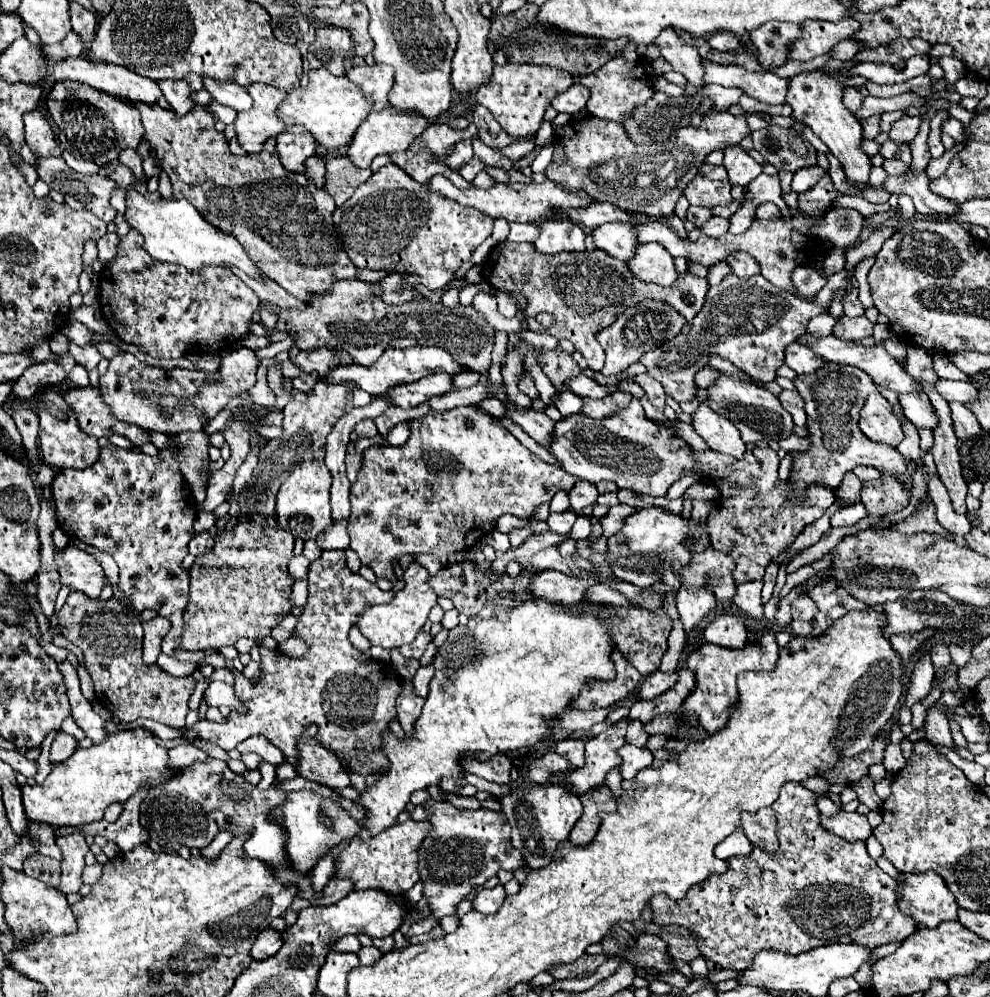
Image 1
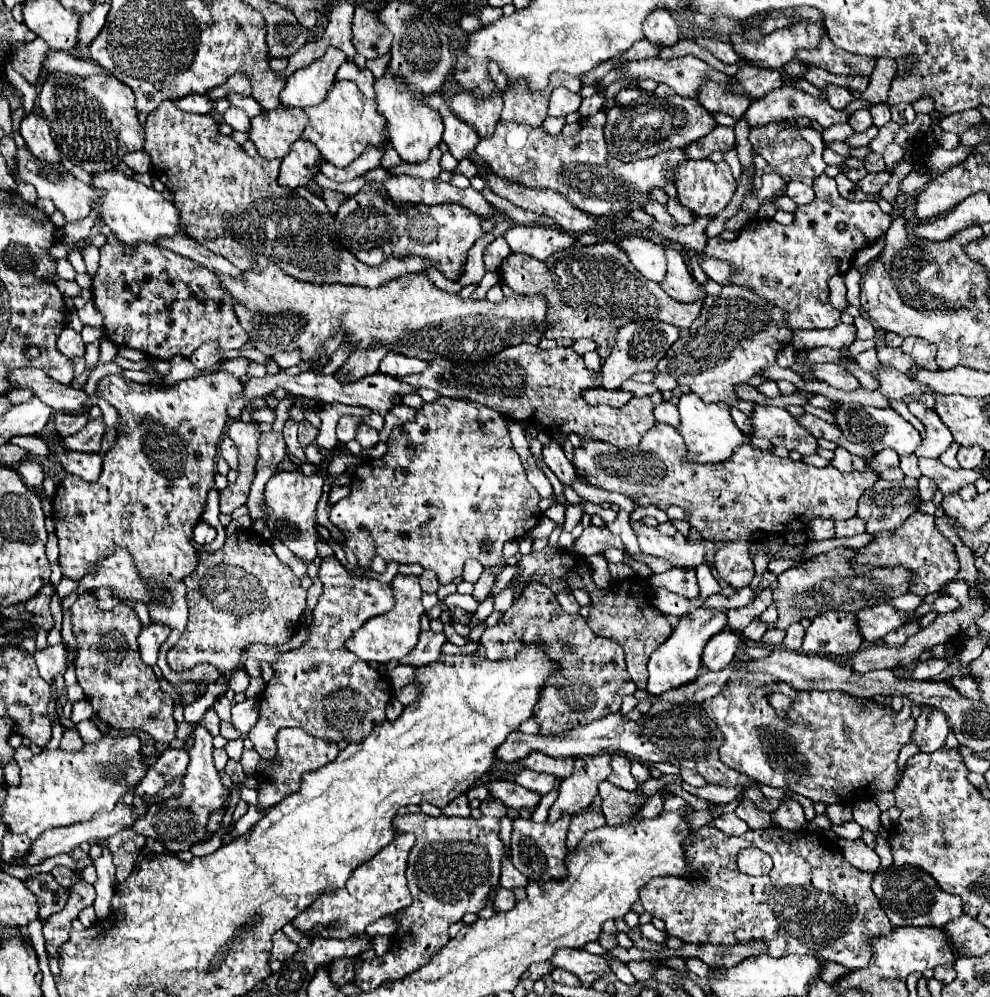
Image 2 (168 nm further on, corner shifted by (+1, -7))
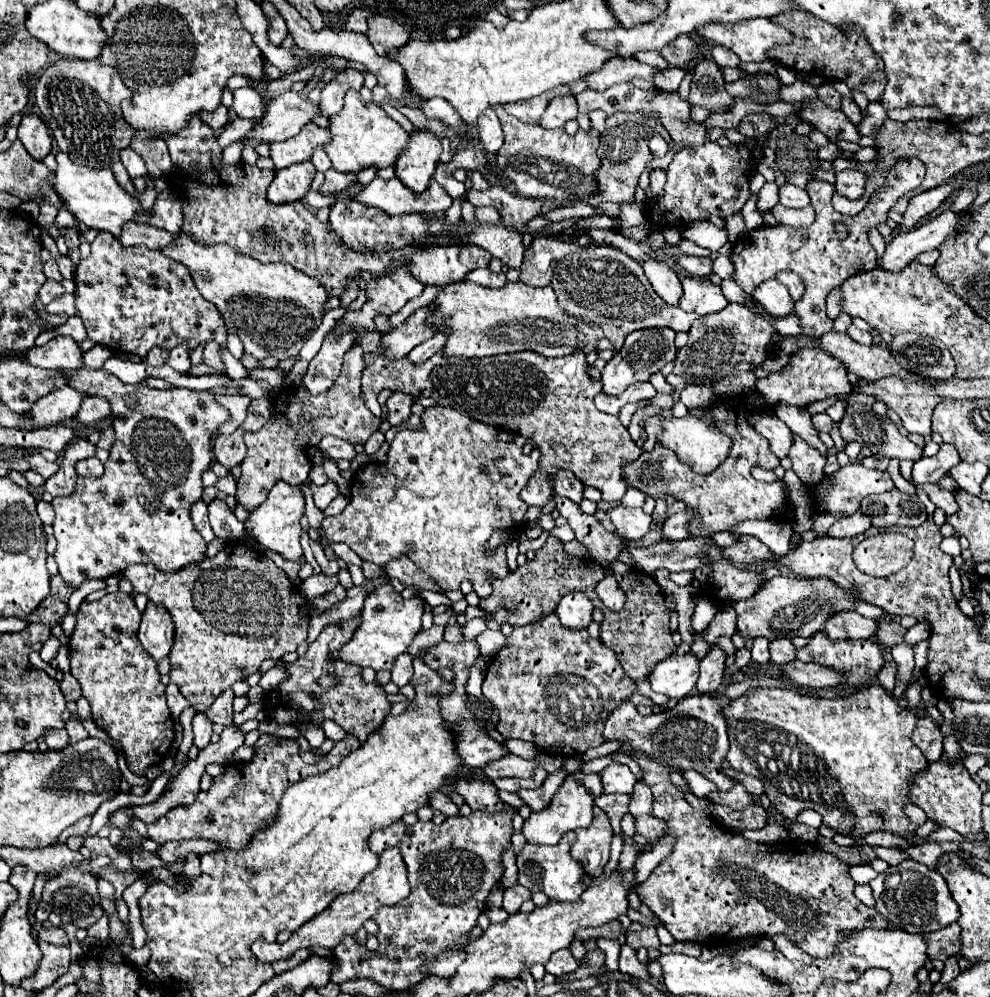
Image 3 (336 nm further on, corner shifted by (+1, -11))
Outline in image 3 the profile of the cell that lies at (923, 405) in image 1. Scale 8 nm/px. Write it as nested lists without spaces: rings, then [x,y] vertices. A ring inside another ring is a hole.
[[[940,444],[940,452],[932,458],[922,458],[914,462],[914,470],[912,470],[912,478],[918,484],[926,484],[926,482],[938,482],[942,476],[948,474],[948,470],[952,466],[956,466],[960,462],[960,456],[956,452],[954,446],[948,444]]]

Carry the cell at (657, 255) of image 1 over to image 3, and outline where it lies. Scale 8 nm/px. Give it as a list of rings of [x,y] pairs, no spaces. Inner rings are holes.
[[[680,276],[680,282],[684,286],[684,298],[680,302],[680,308],[686,312],[706,316],[712,312],[720,312],[724,310],[724,306],[730,304],[722,294],[720,286],[712,284],[710,280]]]

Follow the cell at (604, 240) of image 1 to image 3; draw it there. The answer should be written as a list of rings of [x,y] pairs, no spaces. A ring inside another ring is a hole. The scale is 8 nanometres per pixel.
[[[646,260],[646,262],[642,262],[642,268],[644,268],[644,274],[648,276],[650,284],[654,286],[656,294],[666,304],[678,306],[684,292],[682,292],[682,286],[680,286],[676,272],[668,264],[658,262],[658,260]]]

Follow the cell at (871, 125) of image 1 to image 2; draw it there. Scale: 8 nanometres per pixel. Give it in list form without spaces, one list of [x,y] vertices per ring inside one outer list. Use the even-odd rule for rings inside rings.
[[[858,110],[850,116],[848,124],[854,128],[854,132],[866,132],[872,126],[872,114],[868,110]]]

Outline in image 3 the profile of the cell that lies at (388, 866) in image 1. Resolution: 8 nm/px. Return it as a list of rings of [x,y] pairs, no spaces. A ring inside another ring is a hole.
[[[384,850],[378,854],[378,866],[372,874],[368,874],[364,878],[364,882],[360,882],[360,886],[354,892],[348,894],[340,894],[340,898],[336,898],[332,902],[332,906],[328,906],[328,910],[316,914],[316,918],[308,920],[304,926],[300,926],[296,932],[292,932],[290,940],[284,944],[278,942],[264,942],[262,938],[256,940],[252,944],[252,956],[258,962],[276,962],[276,960],[284,960],[290,954],[294,954],[300,948],[312,948],[312,946],[324,946],[324,948],[334,948],[340,944],[340,940],[350,934],[354,936],[358,928],[364,926],[366,920],[372,918],[372,914],[380,908],[380,906],[394,906],[400,900],[404,900],[410,894],[410,884],[406,878],[406,866],[404,860],[400,858],[398,850]]]

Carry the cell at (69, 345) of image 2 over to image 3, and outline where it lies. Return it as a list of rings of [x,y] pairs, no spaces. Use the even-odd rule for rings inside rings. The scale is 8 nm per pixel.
[[[56,336],[40,348],[34,346],[32,350],[26,350],[24,360],[32,366],[52,370],[76,370],[76,366],[84,366],[82,350],[70,336]]]

